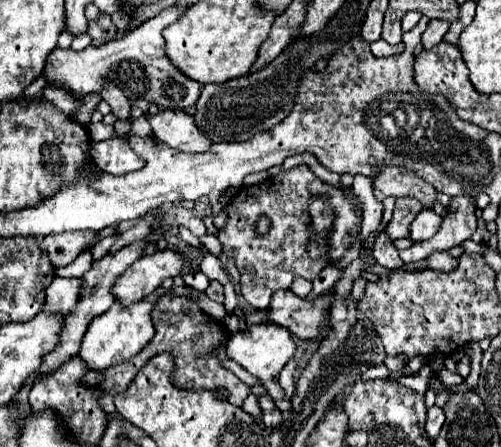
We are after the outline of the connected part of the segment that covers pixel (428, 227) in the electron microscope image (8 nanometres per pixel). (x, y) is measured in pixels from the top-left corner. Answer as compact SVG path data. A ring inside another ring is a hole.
M423 209L417 215L417 219L411 223L409 237L415 243L425 241L425 239L431 239L439 231L439 225L441 225L441 217L437 213L433 213L431 209Z

